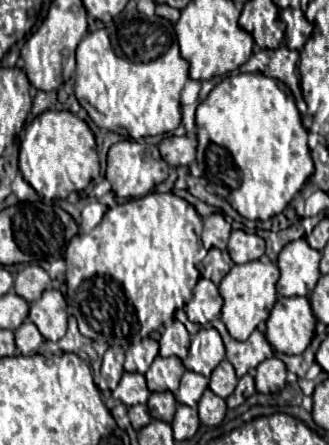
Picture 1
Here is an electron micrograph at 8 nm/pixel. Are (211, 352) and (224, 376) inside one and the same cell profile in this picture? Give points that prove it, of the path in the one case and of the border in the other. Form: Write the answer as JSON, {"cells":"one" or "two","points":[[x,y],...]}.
{"cells":"two","points":[[209,378],[212,375],[212,371],[220,364],[220,361],[222,361],[222,359],[225,358]]}

